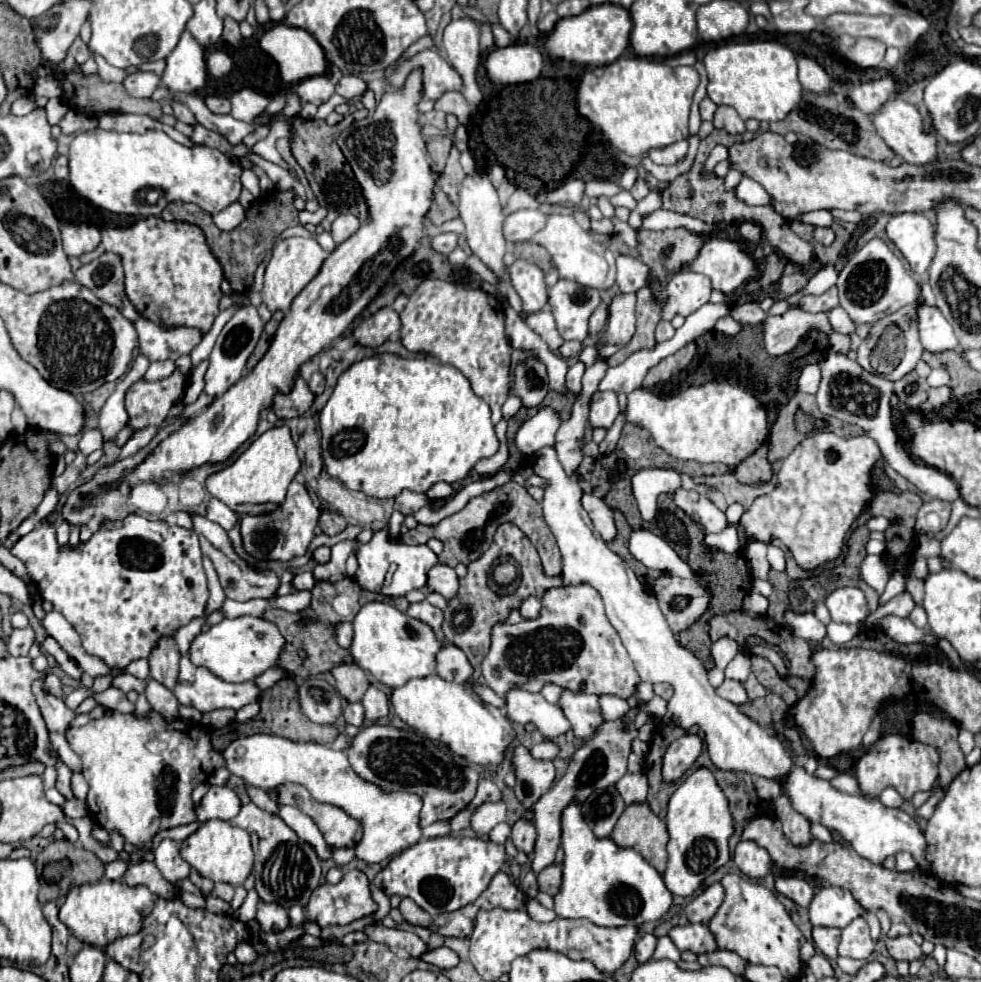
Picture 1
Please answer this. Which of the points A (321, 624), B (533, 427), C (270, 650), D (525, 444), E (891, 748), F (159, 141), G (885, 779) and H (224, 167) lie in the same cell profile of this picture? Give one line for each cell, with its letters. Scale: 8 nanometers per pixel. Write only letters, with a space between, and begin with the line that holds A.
A
B D
C
E G
F H

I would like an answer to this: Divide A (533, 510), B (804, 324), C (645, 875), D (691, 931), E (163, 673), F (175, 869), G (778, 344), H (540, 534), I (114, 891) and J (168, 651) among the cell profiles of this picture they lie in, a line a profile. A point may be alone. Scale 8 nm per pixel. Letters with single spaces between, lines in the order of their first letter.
A H
B G
C
D
E J
F
I

